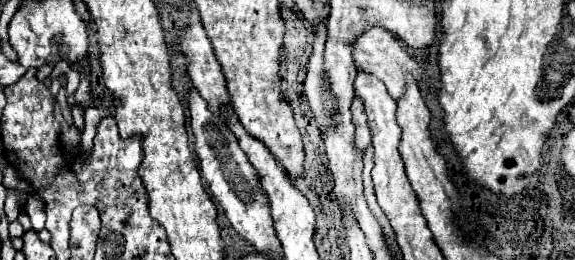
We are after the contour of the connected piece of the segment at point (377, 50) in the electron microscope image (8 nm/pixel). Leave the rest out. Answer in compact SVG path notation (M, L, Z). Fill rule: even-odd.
M371 28L369 32L365 32L363 36L357 38L357 42L353 46L353 60L355 60L357 68L374 74L382 80L387 91L395 100L401 98L401 94L405 94L405 76L413 74L413 78L417 78L417 82L423 76L421 62L417 62L413 56L409 56L407 48L401 46L401 42L389 30L383 30L383 28Z

